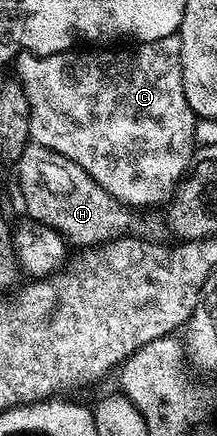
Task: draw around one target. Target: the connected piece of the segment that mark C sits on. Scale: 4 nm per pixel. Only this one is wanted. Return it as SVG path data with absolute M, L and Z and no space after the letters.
M177 33L168 35L164 39L156 39L155 41L143 41L139 47L130 47L134 49L122 49L117 53L117 48L114 47L102 47L99 53L78 53L79 51L67 51L65 53L53 53L52 55L44 55L43 57L37 57L35 53L19 53L16 58L16 76L21 81L24 91L28 95L28 107L30 108L30 139L33 144L44 147L45 149L51 149L56 151L60 155L64 155L64 159L72 159L72 163L76 163L76 167L84 167L84 171L88 171L88 175L92 175L92 179L96 179L96 183L100 183L100 187L104 187L104 191L108 191L116 199L123 201L125 205L131 207L162 207L167 204L175 196L176 190L183 177L186 176L191 161L194 159L196 152L196 142L194 139L194 127L196 124L196 118L192 107L188 107L188 99L184 95L184 79L182 78L182 64L180 63L180 39Z

